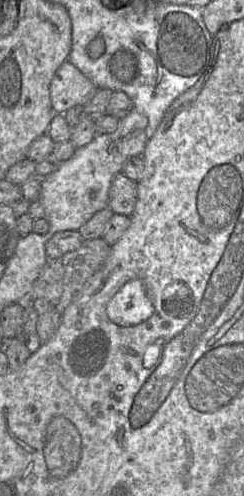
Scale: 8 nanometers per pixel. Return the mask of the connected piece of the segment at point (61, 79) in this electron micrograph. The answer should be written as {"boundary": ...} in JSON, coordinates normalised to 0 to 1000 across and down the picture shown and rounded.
{"boundary":[[[279,119],[234,139],[205,169],[209,210],[230,230],[299,214],[344,214],[402,177]]]}

